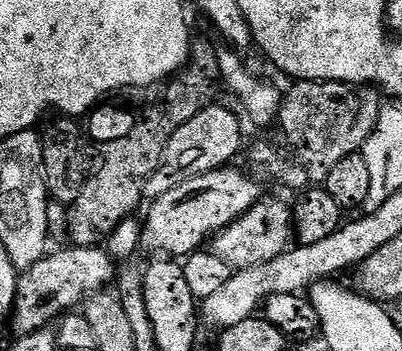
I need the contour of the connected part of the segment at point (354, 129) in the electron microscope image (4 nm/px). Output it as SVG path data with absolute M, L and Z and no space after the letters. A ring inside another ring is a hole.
M296 81L292 86L295 87L283 94L277 127L295 158L283 158L277 147L259 142L251 150L250 169L289 188L303 190L324 183L333 165L345 160L345 156L362 151L366 140L377 128L378 116L385 102L380 91L373 86L301 81Z

